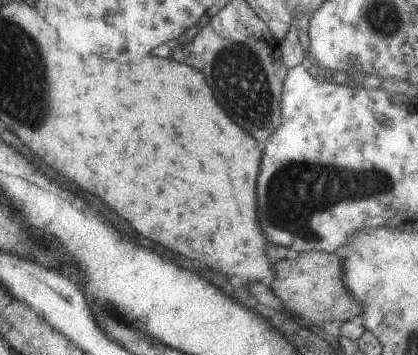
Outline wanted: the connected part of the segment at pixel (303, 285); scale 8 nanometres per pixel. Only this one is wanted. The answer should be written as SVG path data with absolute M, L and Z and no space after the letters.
M308 251L295 254L276 262L272 268L276 270L276 276L270 282L271 291L280 298L285 310L290 310L300 318L328 326L331 321L344 323L362 315L364 306L342 284L344 266L335 252Z

